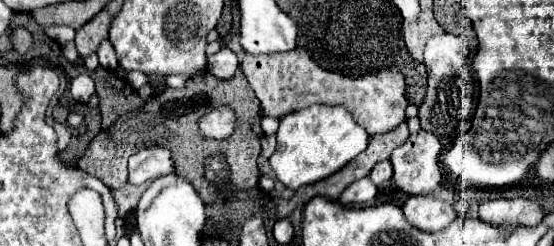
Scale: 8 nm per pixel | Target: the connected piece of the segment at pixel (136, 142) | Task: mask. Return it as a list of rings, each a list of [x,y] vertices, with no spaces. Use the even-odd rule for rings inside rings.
[[[241,69],[231,79],[217,79],[209,71],[199,77],[193,77],[187,87],[171,89],[167,87],[161,95],[151,97],[143,107],[121,115],[109,129],[97,133],[97,137],[89,143],[83,157],[79,159],[79,167],[97,179],[101,179],[109,189],[119,189],[127,181],[127,159],[151,145],[161,145],[171,151],[171,159],[175,163],[175,173],[189,179],[205,203],[215,203],[219,197],[219,189],[205,179],[205,159],[223,153],[229,167],[229,189],[223,199],[231,199],[235,191],[247,191],[257,187],[257,157],[261,153],[261,137],[263,131],[259,127],[261,105],[249,87],[247,77]],[[227,105],[235,111],[235,133],[227,139],[205,139],[199,133],[199,119],[213,107]],[[237,171],[237,173],[233,173]]]

